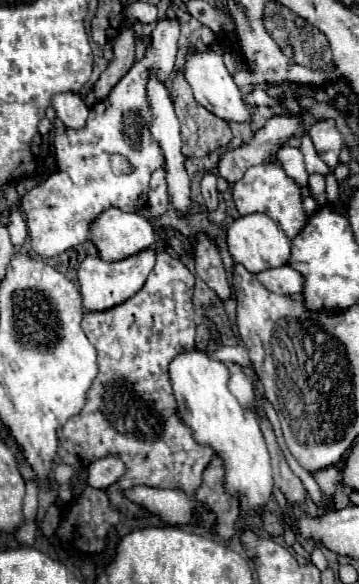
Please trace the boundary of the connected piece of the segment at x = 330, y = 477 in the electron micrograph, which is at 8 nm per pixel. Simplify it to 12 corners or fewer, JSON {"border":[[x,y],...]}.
{"border":[[336,467],[314,473],[326,497],[334,497],[340,481]]}

